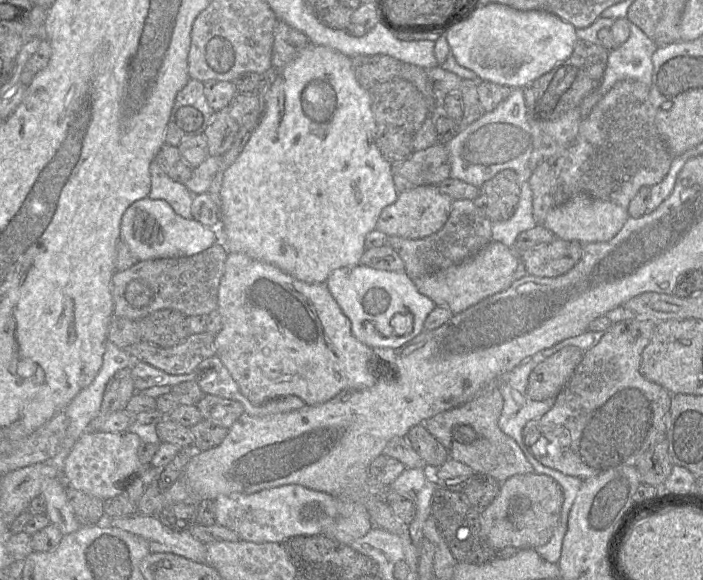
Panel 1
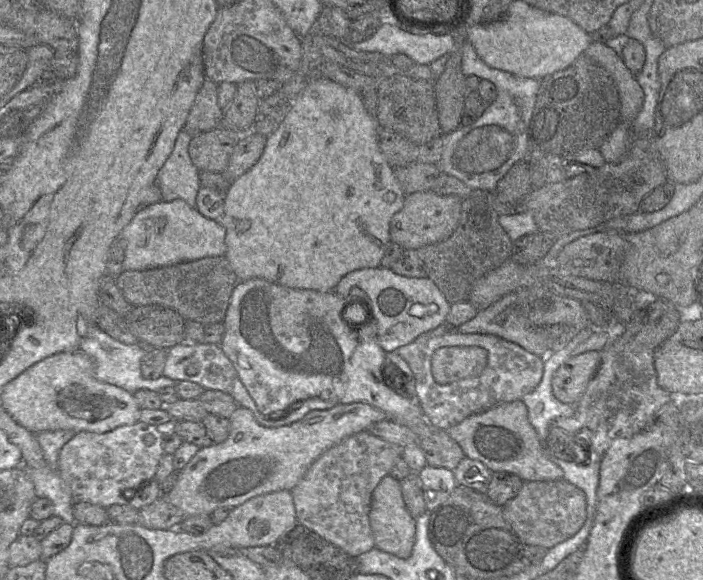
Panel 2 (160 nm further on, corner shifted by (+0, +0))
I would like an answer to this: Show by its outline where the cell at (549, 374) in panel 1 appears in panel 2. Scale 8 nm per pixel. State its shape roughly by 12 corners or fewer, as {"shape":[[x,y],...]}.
{"shape":[[601,351],[567,359],[552,393],[575,405],[601,362]]}

